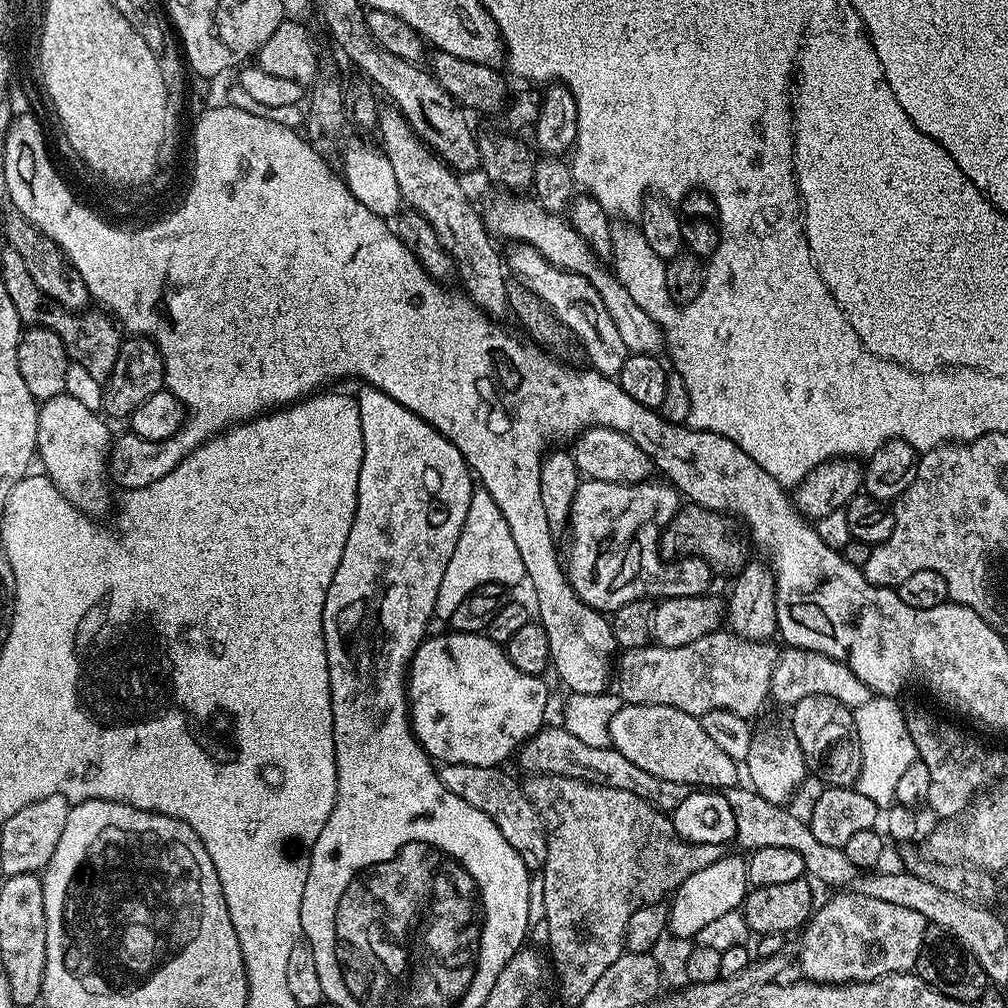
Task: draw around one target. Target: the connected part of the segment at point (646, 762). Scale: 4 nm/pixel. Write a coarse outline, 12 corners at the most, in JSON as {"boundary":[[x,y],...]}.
{"boundary":[[624,704],[611,747],[657,778],[737,787],[737,761],[697,717]]}

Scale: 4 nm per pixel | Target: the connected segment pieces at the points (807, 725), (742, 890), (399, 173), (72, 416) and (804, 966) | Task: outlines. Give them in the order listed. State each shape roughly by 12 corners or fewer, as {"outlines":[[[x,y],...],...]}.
{"outlines":[[[838,698],[791,705],[809,773],[855,785],[860,743]],[[721,856],[673,892],[669,935],[695,939],[749,890],[747,861]],[[399,110],[378,144],[403,203],[430,222],[463,291],[509,311],[505,257],[461,177]],[[66,394],[43,401],[36,450],[71,504],[108,508],[114,436]],[[851,890],[802,929],[814,984],[912,972],[918,910]]]}

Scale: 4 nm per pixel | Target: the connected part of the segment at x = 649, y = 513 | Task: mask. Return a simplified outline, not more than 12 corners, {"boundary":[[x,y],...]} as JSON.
{"boundary":[[581,479],[562,565],[583,604],[711,589],[712,567],[660,565],[680,511],[667,482]]}

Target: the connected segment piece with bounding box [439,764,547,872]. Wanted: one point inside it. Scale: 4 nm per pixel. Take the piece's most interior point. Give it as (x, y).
(490, 789)

